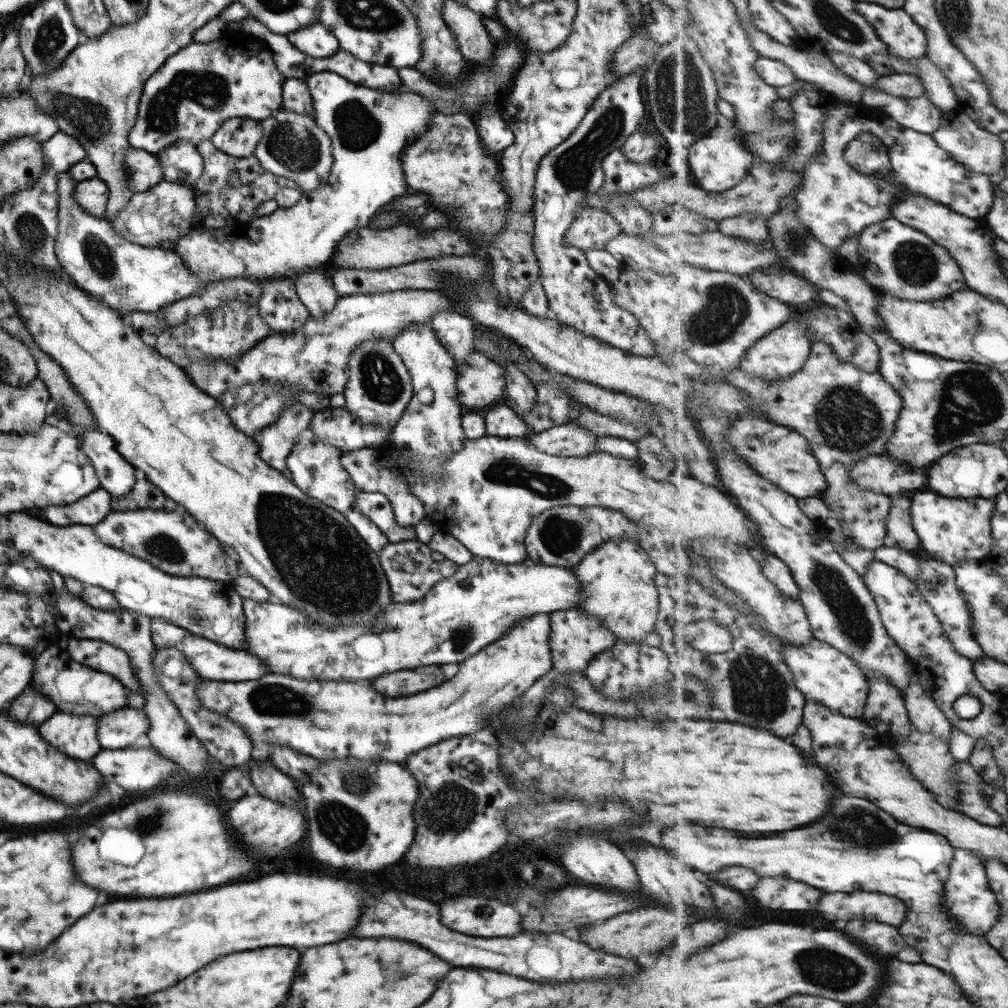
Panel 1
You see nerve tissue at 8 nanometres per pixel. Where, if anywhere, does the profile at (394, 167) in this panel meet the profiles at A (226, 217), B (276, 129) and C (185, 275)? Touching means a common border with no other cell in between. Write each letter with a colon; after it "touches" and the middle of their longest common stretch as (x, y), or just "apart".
A: touches (223, 228)
B: touches (330, 155)
C: touches (189, 268)

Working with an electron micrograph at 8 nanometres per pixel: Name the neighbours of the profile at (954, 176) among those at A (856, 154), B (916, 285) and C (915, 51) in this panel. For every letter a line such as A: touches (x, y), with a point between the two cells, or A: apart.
A: touches (860, 170)
B: touches (875, 223)
C: apart

